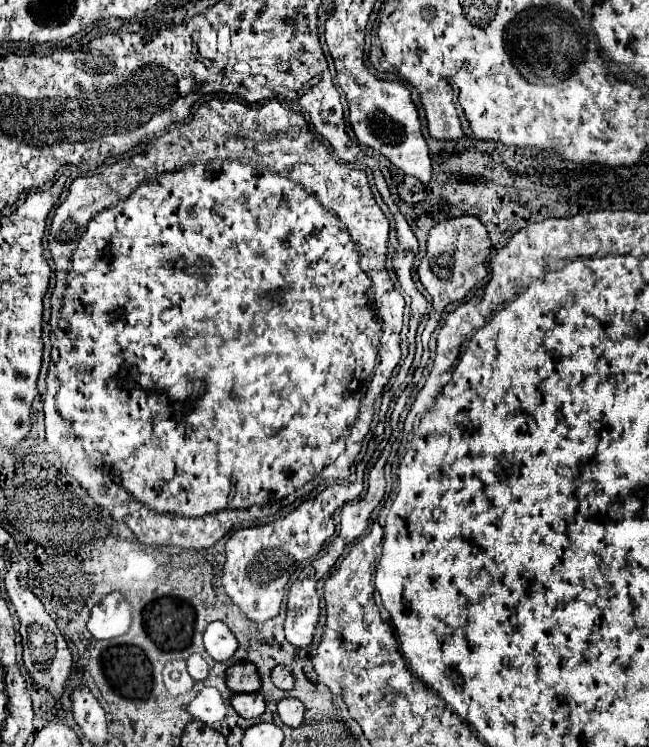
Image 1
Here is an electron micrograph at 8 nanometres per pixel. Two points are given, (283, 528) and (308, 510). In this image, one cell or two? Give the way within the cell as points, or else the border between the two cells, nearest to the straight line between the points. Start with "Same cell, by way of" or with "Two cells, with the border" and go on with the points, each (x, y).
Same cell, by way of (297, 517)

